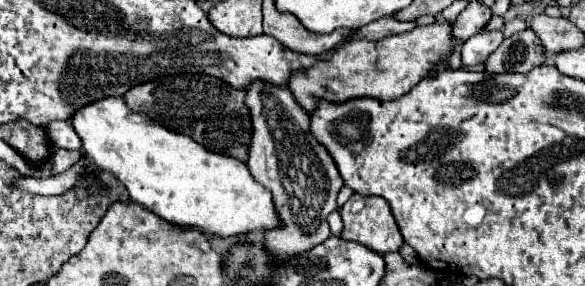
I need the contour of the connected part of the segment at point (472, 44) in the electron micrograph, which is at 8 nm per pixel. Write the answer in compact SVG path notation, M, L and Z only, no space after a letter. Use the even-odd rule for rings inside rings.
M495 30L495 32L481 32L471 36L463 48L461 48L461 62L465 68L483 64L495 50L497 46L503 42L503 32Z

